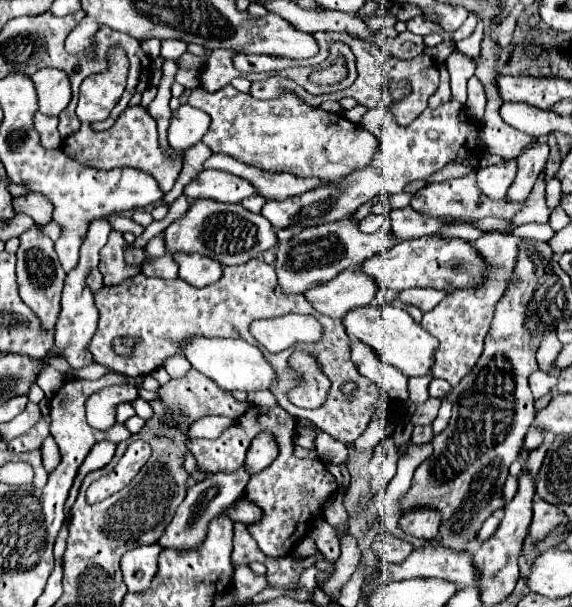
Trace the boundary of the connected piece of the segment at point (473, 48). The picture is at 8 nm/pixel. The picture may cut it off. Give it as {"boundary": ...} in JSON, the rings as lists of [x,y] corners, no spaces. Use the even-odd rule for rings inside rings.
{"boundary":[[[483,21],[477,23],[475,31],[473,31],[467,39],[457,41],[457,49],[459,49],[461,53],[465,53],[465,55],[477,59],[477,53],[481,51],[481,39],[483,39]]]}

